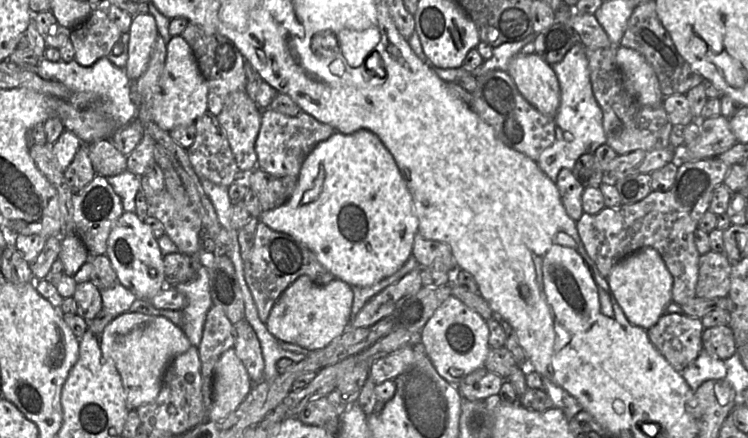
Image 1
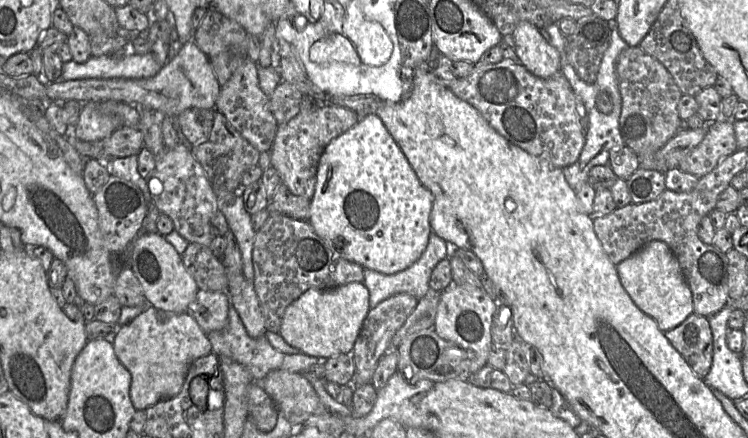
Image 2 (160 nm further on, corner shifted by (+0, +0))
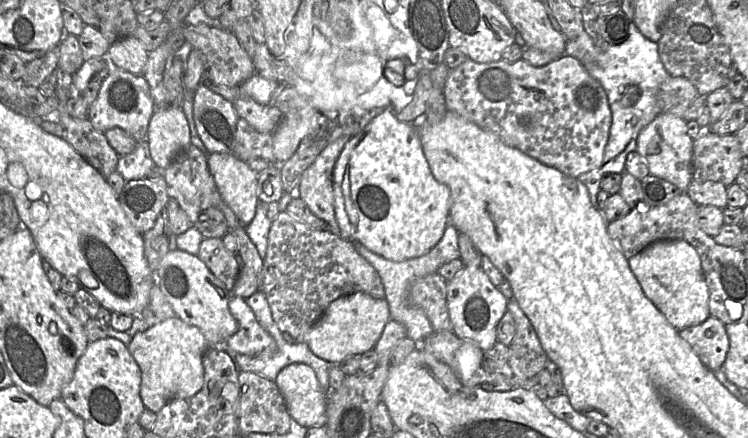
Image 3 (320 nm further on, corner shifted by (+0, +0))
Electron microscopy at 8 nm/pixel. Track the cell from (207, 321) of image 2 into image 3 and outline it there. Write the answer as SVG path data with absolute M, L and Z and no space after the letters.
M232 295L229 310L238 323L237 331L225 344L235 353L271 357L278 347L274 338L257 321L245 299Z

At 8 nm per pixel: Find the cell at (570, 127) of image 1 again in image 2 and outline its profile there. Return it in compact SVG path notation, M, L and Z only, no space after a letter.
M553 22L545 30L541 30L541 32L545 39L558 50L560 55L560 72L568 80L573 91L582 99L587 111L587 131L581 154L575 163L562 169L566 182L575 190L588 181L588 173L591 168L597 165L608 165L611 152L625 146L619 129L622 100L616 76L616 63L621 52L629 46L619 34L615 24L610 45L603 56L597 79L595 83L588 84L579 77L568 62L565 48L566 37L562 34L557 23Z

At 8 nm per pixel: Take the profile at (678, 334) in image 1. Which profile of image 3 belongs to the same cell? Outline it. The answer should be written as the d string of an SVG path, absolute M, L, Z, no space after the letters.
M710 316L701 324L680 330L679 335L709 370L721 369L729 350L729 337L723 322Z

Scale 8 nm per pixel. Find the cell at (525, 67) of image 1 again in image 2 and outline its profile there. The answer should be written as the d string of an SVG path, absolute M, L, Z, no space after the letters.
M527 21L518 24L513 32L514 50L517 62L522 64L529 72L539 78L550 78L560 72L560 55L543 36L541 30Z

